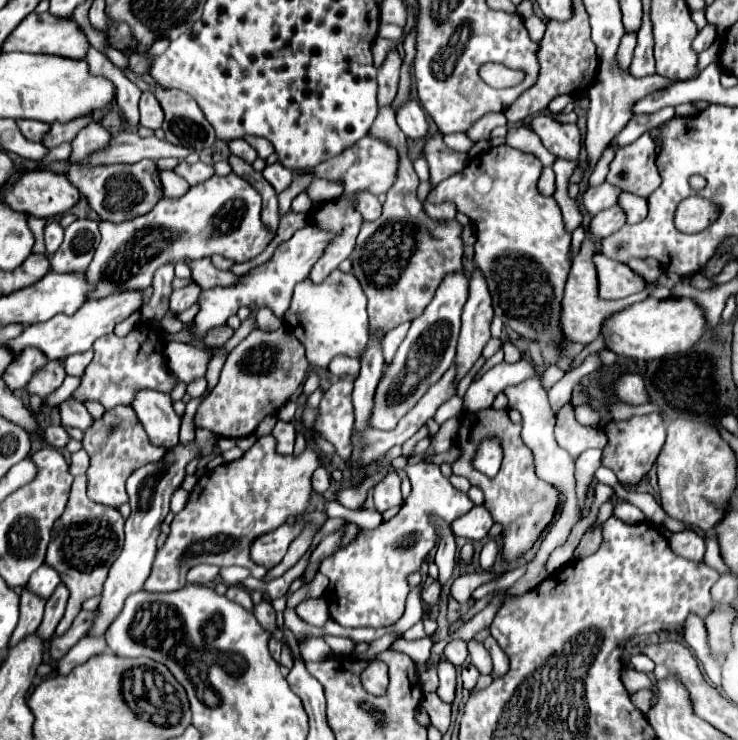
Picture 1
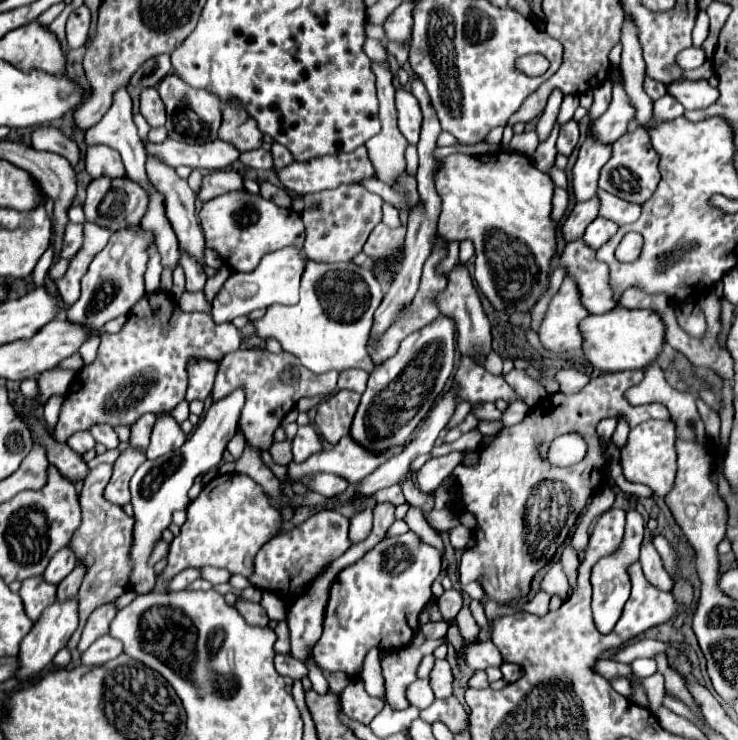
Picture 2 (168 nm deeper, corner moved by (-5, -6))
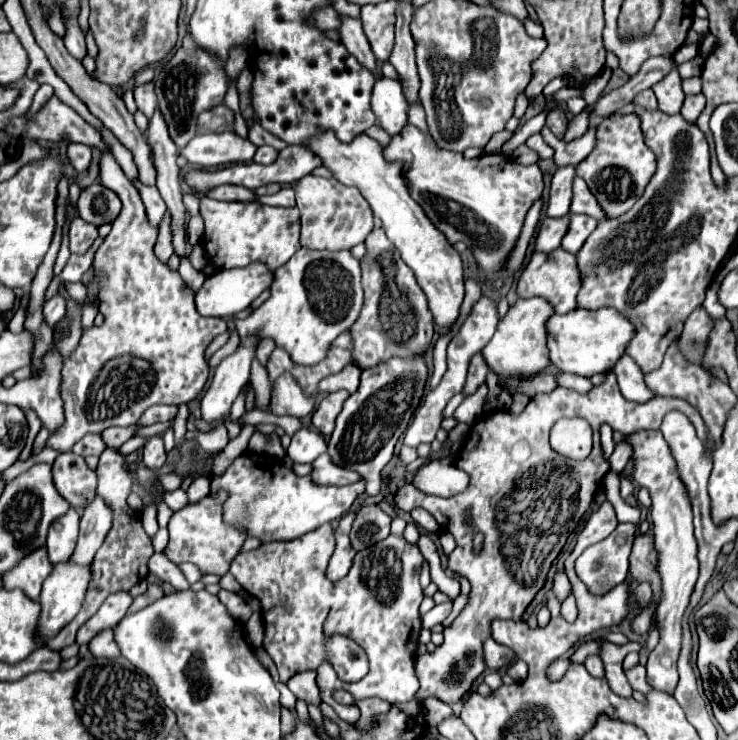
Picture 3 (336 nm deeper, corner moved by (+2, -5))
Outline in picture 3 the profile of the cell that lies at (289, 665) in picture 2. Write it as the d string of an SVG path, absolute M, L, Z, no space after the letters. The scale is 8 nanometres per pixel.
M304 670L302 674L296 674L290 678L288 688L296 698L302 698L306 704L320 704L320 692L316 686L316 672L314 670Z

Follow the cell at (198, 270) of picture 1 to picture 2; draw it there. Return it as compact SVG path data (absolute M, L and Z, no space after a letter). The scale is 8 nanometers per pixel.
M147 157L147 175L151 179L151 183L165 195L165 215L169 219L177 239L179 239L179 247L185 249L189 255L195 255L197 261L201 265L203 263L203 249L205 249L205 239L203 239L203 231L199 227L199 219L195 215L195 193L189 189L187 181L181 179L173 167L165 165L161 159L157 157Z

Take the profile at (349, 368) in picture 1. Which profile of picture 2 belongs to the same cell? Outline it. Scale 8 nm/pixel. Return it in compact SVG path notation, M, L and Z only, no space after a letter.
M345 369L345 371L341 371L341 375L339 375L337 387L339 387L339 389L351 389L351 391L363 393L363 391L365 391L365 385L367 385L367 377L369 377L369 373L365 373L365 371Z

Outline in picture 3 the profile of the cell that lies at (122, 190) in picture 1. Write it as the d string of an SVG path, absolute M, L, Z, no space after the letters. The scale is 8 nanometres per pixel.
M92 184L82 190L78 200L78 216L94 226L112 224L118 218L122 202L118 194L108 190L102 184Z

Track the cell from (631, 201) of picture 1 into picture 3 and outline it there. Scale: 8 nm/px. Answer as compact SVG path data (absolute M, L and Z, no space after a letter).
M582 178L574 180L574 198L572 198L570 212L572 214L588 214L596 220L606 220L606 216L602 214L602 208L598 206L598 200L594 198L594 194L590 194L590 188L586 186L586 182Z

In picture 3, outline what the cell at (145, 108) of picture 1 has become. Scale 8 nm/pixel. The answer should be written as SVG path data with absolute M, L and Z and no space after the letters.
M148 82L148 84L142 84L142 86L136 86L134 88L134 100L138 104L138 110L142 114L146 114L146 118L150 118L154 114L154 110L158 108L156 104L156 94L154 94L154 84Z

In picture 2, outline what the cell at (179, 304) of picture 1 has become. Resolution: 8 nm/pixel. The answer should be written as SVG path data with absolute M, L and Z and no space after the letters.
M179 251L179 263L185 271L185 277L187 277L187 291L201 291L205 287L205 273L203 273L203 265L197 263L195 257L187 255L185 251Z

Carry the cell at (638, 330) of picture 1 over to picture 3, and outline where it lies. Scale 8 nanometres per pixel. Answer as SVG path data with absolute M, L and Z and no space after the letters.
M578 308L574 312L568 312L564 316L554 314L548 324L548 350L550 350L550 362L560 372L570 372L578 376L594 376L604 374L626 354L626 346L630 344L630 338L634 338L634 326L622 318L616 310L602 308L602 310L584 310Z

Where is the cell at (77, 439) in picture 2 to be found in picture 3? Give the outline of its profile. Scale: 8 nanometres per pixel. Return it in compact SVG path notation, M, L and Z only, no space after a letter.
M86 434L82 440L78 440L78 442L74 444L72 452L86 458L86 456L90 456L90 454L100 456L100 454L104 452L104 448L106 448L106 446L104 446L100 434Z

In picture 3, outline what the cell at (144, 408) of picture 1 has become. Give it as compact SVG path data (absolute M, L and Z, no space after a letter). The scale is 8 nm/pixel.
M154 436L154 438L150 438L146 442L146 446L142 448L142 460L150 468L158 468L158 466L162 466L166 462L166 450L164 450L162 436Z

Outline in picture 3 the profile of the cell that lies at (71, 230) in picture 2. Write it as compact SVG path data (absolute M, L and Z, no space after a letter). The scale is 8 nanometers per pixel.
M78 216L70 220L70 228L68 228L70 252L84 254L90 248L90 244L96 240L96 236L98 236L98 228L94 224L88 224Z

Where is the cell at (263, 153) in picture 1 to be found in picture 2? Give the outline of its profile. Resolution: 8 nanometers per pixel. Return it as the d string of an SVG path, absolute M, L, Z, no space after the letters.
M231 99L223 107L219 139L233 143L239 151L251 151L261 147L261 131L257 129L257 121L239 105L237 99Z

